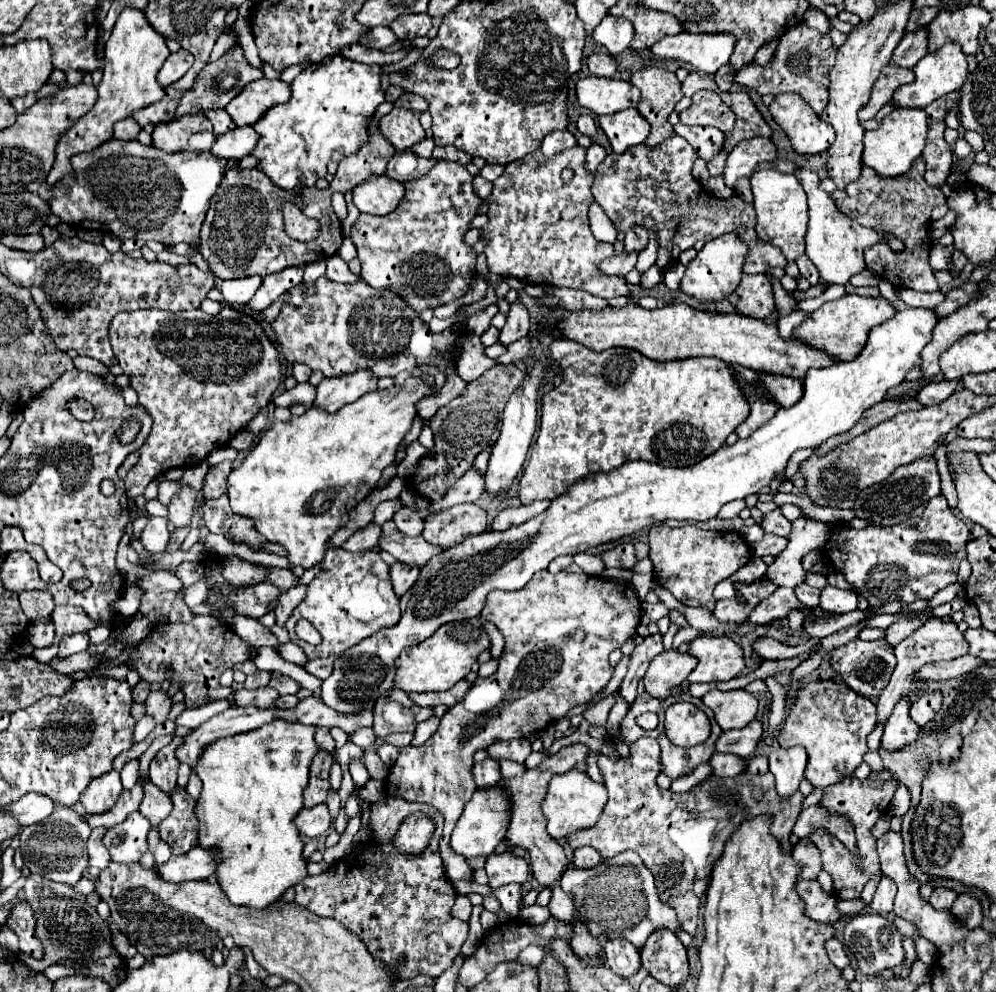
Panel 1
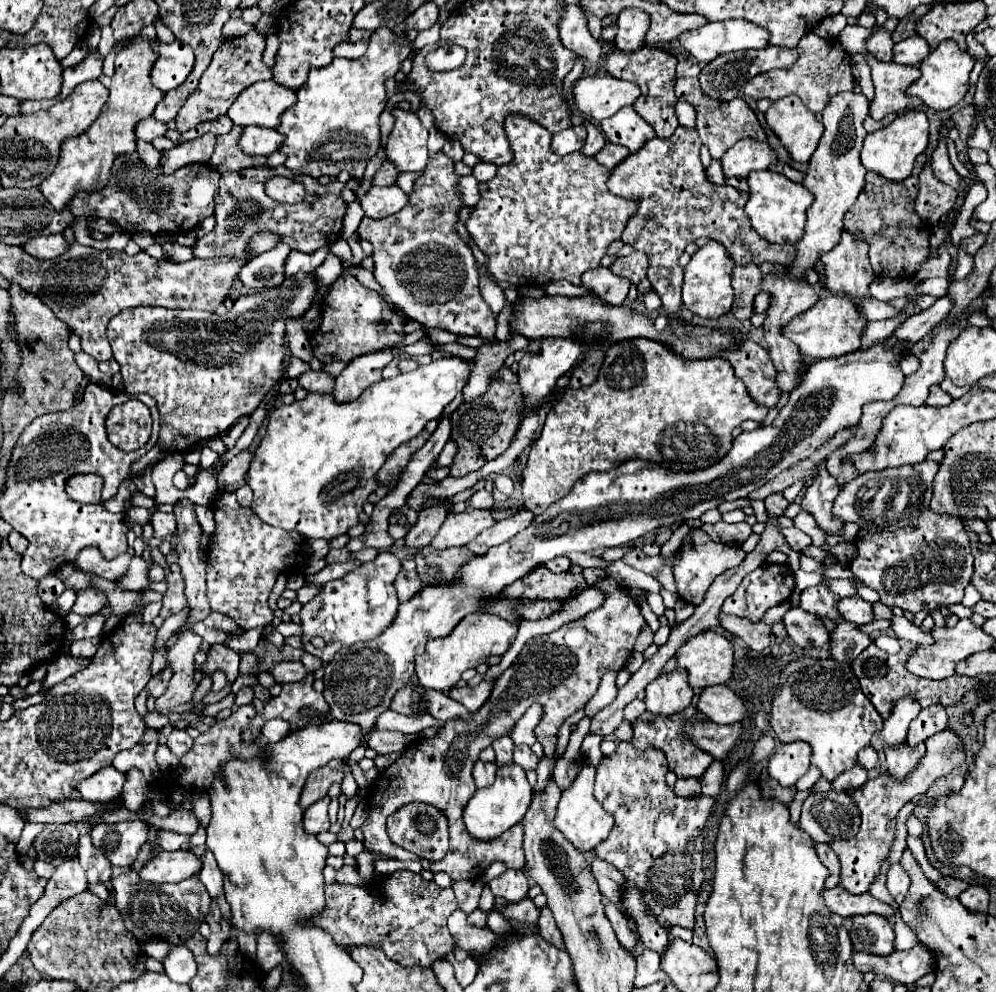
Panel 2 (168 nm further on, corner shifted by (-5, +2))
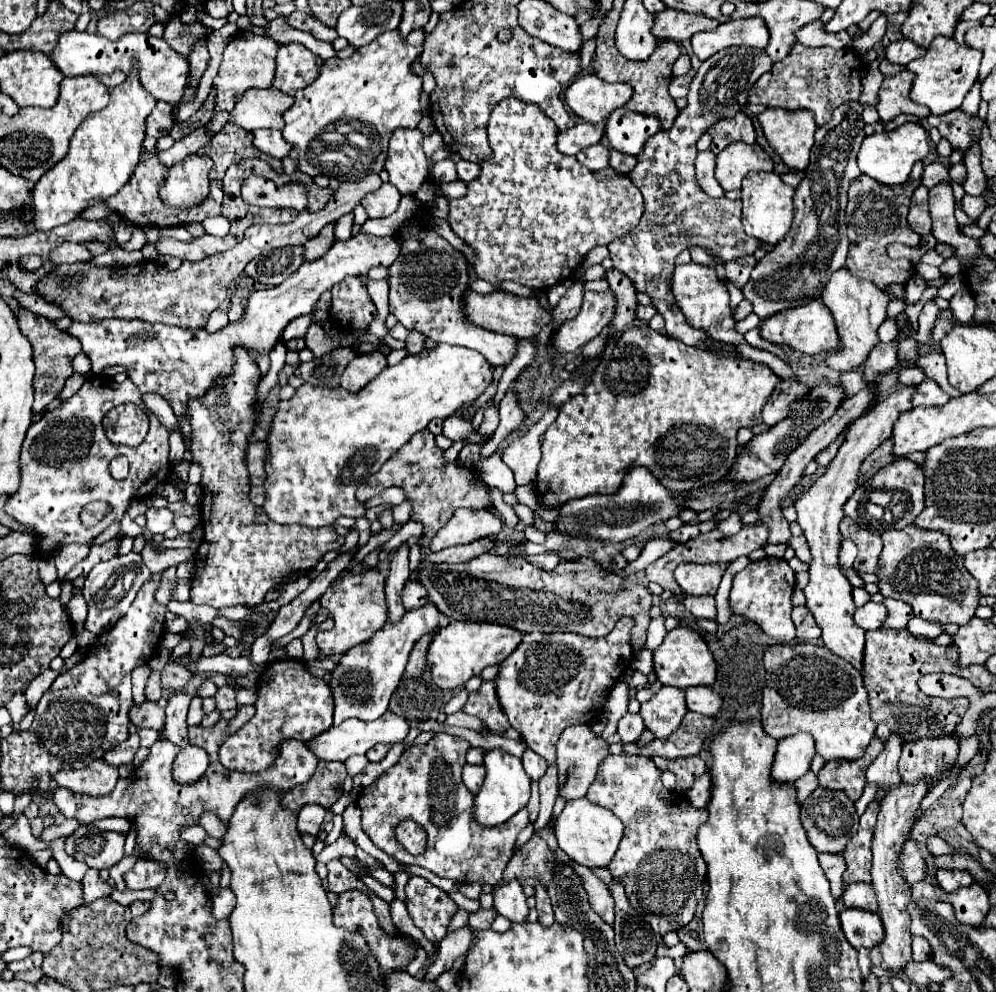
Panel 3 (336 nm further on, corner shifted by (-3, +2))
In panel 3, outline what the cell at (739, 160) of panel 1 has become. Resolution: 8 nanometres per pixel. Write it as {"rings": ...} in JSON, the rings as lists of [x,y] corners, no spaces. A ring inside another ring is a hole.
{"rings":[[[734,142],[718,154],[716,180],[724,190],[740,190],[744,176],[752,170],[772,170],[770,156],[758,144]]]}

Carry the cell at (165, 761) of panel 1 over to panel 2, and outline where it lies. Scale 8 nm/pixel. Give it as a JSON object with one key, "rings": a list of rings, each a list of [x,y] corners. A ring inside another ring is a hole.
{"rings":[[[174,726],[174,728],[172,728],[172,734],[168,736],[166,746],[168,746],[178,758],[182,758],[182,756],[190,750],[190,746],[192,746],[192,738],[188,736],[186,730],[180,730],[180,728]]]}

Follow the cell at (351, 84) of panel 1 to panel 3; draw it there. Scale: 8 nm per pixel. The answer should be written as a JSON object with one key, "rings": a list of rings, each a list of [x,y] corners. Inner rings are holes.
{"rings":[[[394,30],[380,34],[380,38],[372,40],[368,46],[358,48],[346,60],[340,58],[324,60],[320,76],[294,96],[292,110],[284,114],[286,126],[282,134],[284,140],[292,144],[290,156],[296,158],[298,170],[310,176],[328,174],[330,178],[338,178],[344,182],[344,180],[364,178],[368,174],[378,174],[384,168],[388,140],[392,132],[400,126],[416,128],[418,122],[422,120],[422,110],[418,102],[422,90],[422,78],[410,70],[410,64],[422,52],[422,42],[424,42],[422,30],[412,30],[406,38],[402,38],[398,30]]]}

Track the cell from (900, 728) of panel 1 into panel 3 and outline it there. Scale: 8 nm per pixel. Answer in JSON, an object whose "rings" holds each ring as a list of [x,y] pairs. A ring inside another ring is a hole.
{"rings":[[[918,780],[916,784],[908,784],[908,782],[900,782],[898,786],[892,786],[892,790],[886,790],[884,798],[880,800],[882,808],[878,814],[878,824],[876,824],[876,832],[874,832],[874,840],[872,840],[872,886],[876,890],[876,898],[878,898],[878,906],[880,906],[880,918],[884,924],[884,942],[880,944],[882,950],[882,958],[888,964],[890,970],[900,972],[900,966],[904,966],[904,962],[908,962],[912,958],[910,952],[910,942],[912,942],[912,934],[910,934],[910,918],[906,912],[906,906],[910,902],[910,888],[904,884],[904,880],[898,876],[896,872],[896,860],[900,856],[902,844],[910,838],[910,826],[914,820],[914,814],[918,810],[920,800],[926,796],[926,782]]]}

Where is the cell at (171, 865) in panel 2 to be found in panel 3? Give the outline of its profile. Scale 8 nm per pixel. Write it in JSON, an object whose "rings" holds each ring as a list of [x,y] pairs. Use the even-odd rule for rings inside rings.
{"rings":[[[138,860],[136,866],[124,876],[126,886],[130,890],[142,890],[142,888],[156,888],[164,882],[168,874],[168,868],[162,862],[156,860]]]}

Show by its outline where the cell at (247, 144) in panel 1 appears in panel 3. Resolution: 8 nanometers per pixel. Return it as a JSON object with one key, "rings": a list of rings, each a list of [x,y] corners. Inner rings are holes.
{"rings":[[[258,129],[254,132],[254,148],[258,148],[264,154],[270,154],[274,158],[284,158],[288,156],[290,148],[288,142],[282,138],[280,130],[276,129]]]}

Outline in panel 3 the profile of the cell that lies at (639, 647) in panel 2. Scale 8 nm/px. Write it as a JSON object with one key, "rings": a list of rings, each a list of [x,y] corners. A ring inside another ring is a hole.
{"rings":[[[494,554],[476,556],[464,566],[468,568],[468,572],[458,572],[452,566],[436,566],[436,564],[420,570],[420,582],[428,590],[430,602],[434,602],[448,620],[496,622],[496,624],[512,626],[512,628],[520,630],[522,634],[528,634],[528,632],[576,632],[582,636],[600,638],[600,636],[606,636],[608,632],[612,632],[614,624],[622,616],[630,616],[630,618],[634,618],[634,628],[630,634],[631,646],[635,650],[645,647],[648,624],[650,624],[648,610],[652,606],[650,590],[628,578],[622,578],[618,574],[604,570],[598,562],[594,562],[590,558],[580,558],[578,562],[562,560],[560,566],[556,566],[556,570],[552,570],[552,572],[532,566],[522,556],[520,558],[504,558],[504,556],[494,556]]]}

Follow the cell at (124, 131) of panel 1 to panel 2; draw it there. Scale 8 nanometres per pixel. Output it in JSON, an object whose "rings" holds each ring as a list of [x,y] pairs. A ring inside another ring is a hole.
{"rings":[[[152,116],[150,118],[146,118],[146,120],[140,120],[138,122],[138,126],[136,126],[136,136],[140,138],[140,140],[146,140],[146,142],[152,142],[154,138],[158,138],[158,136],[164,136],[166,134],[166,124],[164,122],[158,122],[158,120],[154,120]]]}

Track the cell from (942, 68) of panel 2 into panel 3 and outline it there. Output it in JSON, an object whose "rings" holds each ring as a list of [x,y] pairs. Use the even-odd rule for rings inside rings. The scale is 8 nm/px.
{"rings":[[[934,38],[932,46],[926,50],[924,58],[912,60],[906,70],[914,72],[914,84],[910,90],[910,98],[918,104],[924,104],[930,108],[932,114],[946,114],[956,108],[960,108],[964,96],[970,92],[974,82],[978,80],[978,68],[980,68],[980,50],[960,46],[954,38]]]}

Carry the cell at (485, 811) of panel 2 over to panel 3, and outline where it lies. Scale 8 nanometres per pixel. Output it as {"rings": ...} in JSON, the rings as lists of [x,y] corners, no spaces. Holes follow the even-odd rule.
{"rings":[[[496,748],[488,750],[484,756],[486,780],[474,798],[474,820],[482,826],[500,826],[510,820],[518,810],[528,806],[530,800],[530,778],[524,774],[520,758]]]}

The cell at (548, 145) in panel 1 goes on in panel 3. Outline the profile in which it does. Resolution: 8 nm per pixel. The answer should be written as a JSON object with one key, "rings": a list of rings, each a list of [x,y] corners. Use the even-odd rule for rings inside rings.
{"rings":[[[588,122],[576,124],[570,130],[558,134],[558,150],[566,156],[576,156],[580,150],[600,142],[602,134],[604,134],[604,122],[600,122],[600,126],[592,126]]]}

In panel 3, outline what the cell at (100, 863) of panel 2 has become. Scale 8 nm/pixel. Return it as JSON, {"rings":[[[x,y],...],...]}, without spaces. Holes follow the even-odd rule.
{"rings":[[[90,868],[82,880],[82,886],[84,886],[84,900],[86,902],[92,902],[92,900],[98,900],[98,898],[104,898],[112,892],[112,888],[100,878],[100,872]]]}

